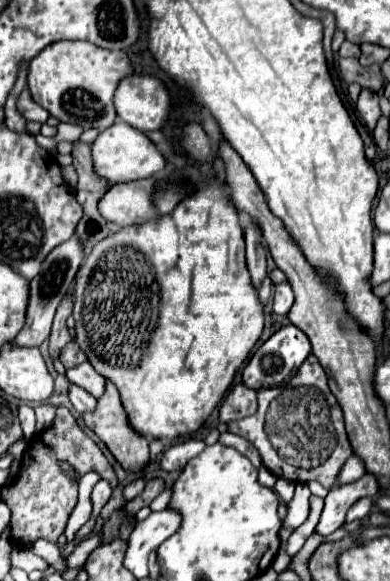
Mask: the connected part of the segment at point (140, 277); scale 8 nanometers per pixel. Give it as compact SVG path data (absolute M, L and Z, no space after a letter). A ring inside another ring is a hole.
M211 177L207 189L201 189L201 191L185 197L173 209L173 213L169 213L169 215L165 215L157 221L149 221L145 225L123 227L119 233L115 233L115 235L103 239L101 243L97 243L93 247L93 251L85 257L81 269L75 277L73 317L77 321L77 325L75 325L77 345L85 351L85 355L87 355L89 363L95 367L95 371L99 375L111 379L115 383L115 387L119 389L119 397L121 397L121 403L127 411L127 421L133 427L133 431L137 431L143 437L165 439L165 445L171 445L171 441L181 437L181 435L189 435L189 433L197 431L207 421L207 417L213 413L213 409L219 405L219 401L225 397L227 389L233 383L233 377L235 377L237 369L243 365L243 361L247 359L249 351L259 341L261 331L263 331L263 305L259 303L257 291L253 289L251 277L247 273L243 231L241 231L241 225L239 225L239 219L237 219L237 209L229 203L229 195L227 195L225 187ZM109 351L143 351L143 355L135 365L121 367L121 365L111 365L109 363L109 357L107 357Z

